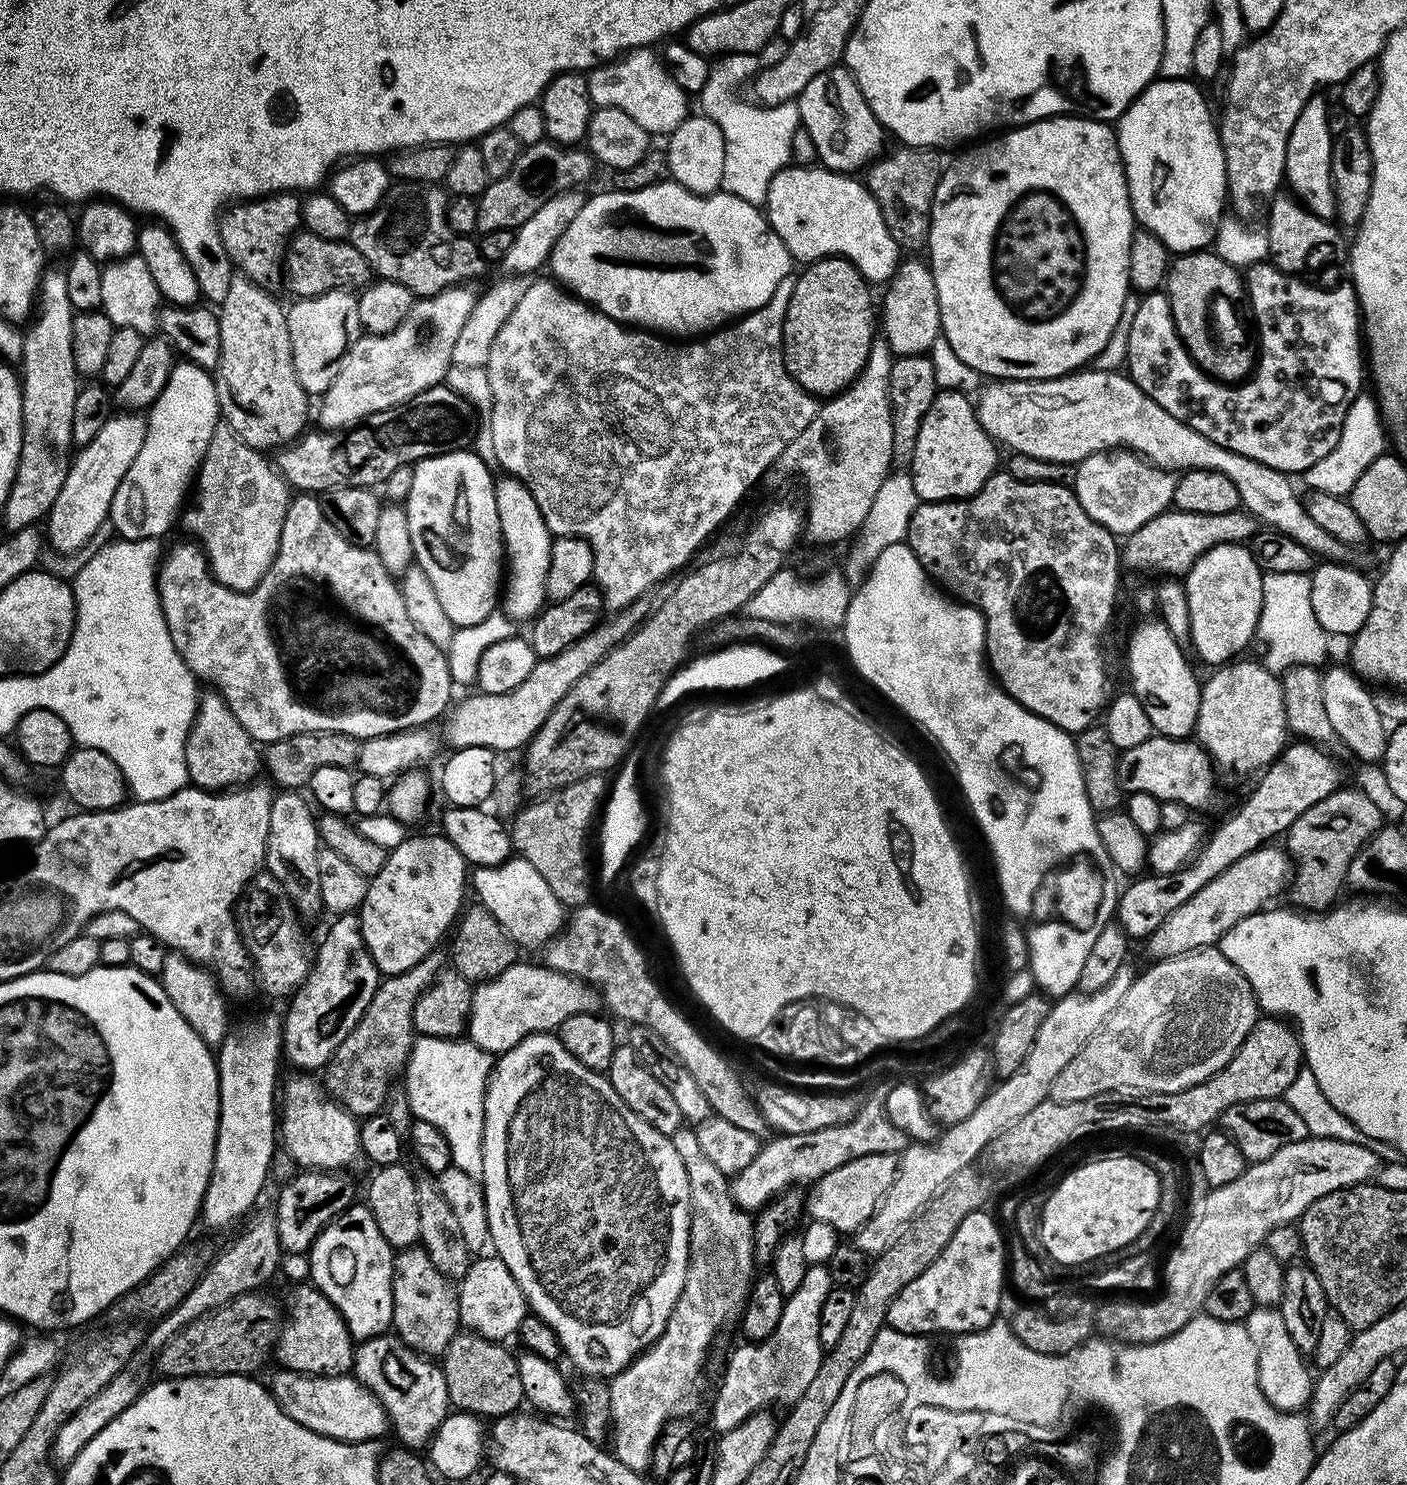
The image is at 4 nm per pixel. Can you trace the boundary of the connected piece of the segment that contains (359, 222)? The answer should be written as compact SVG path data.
M396 182L389 187L384 201L363 218L352 221L348 240L366 258L369 268L379 279L393 280L406 286L413 297L437 296L447 288L455 288L461 282L472 282L483 274L486 261L480 253L479 243L472 236L459 236L453 232L448 221L448 202L450 196L440 184L414 184Z

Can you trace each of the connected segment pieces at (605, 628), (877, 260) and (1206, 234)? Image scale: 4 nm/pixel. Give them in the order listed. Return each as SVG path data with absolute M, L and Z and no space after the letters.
M641 598L628 609L617 611L613 615L616 616L613 620L605 619L591 632L578 638L578 642L566 646L562 654L554 654L554 658L545 660L537 659L530 678L526 678L522 686L516 686L509 692L494 694L477 691L476 696L466 697L460 705L457 703L443 721L443 724L445 723L444 732L442 731L443 739L447 743L449 740L453 749L488 747L497 754L512 752L515 748L523 749L546 722L548 715L558 706L558 702L562 702L565 694L572 689L574 682L581 680L606 653L612 651L630 633L636 631L641 621L649 615L650 604L646 601L647 599Z
M823 166L786 167L770 182L766 215L793 261L843 256L869 282L891 280L902 263L902 249L894 242L890 230L886 230L878 202L851 175L830 172Z
M1157 78L1136 95L1115 125L1116 141L1128 179L1128 197L1135 223L1143 231L1162 238L1169 253L1183 254L1207 249L1216 239L1216 227L1226 212L1228 179L1217 121L1191 79Z

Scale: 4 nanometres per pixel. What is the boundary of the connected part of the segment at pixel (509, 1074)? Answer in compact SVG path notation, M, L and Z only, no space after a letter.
M535 1032L508 1052L499 1053L488 1078L484 1099L484 1141L482 1142L482 1185L486 1198L486 1214L490 1222L490 1244L495 1255L506 1262L506 1270L514 1274L514 1282L528 1300L529 1309L558 1334L565 1357L569 1356L588 1378L611 1378L631 1364L645 1348L649 1348L666 1330L666 1322L686 1286L692 1203L686 1166L674 1150L671 1136L658 1134L650 1122L642 1122L610 1086L607 1075L590 1070L578 1062L562 1046L560 1039L547 1032Z

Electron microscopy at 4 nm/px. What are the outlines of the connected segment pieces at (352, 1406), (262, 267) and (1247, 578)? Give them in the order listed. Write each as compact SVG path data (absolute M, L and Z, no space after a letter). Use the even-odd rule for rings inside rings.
M276 1370L270 1383L272 1397L294 1422L326 1438L355 1442L376 1440L389 1431L388 1414L369 1388L356 1381L355 1375L308 1376L305 1372Z
M273 192L255 200L233 203L221 211L220 241L233 265L259 288L276 290L282 284L286 241L295 236L300 223L301 197L296 192Z
M1244 544L1214 546L1187 572L1191 647L1206 663L1223 666L1240 654L1235 652L1253 643L1262 610L1264 578L1251 547Z

